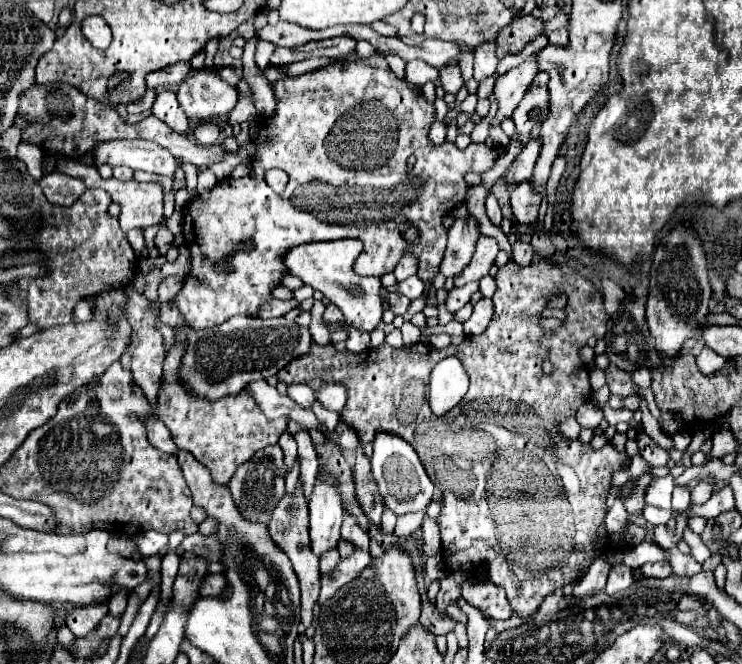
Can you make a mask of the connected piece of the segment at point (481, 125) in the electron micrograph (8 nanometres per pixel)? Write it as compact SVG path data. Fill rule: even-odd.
M481 118L471 132L471 142L485 142L487 136L489 136L489 118Z

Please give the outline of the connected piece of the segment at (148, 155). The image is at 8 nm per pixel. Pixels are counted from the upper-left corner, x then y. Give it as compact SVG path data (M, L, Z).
M147 140L99 142L99 146L95 146L91 152L95 154L93 160L95 168L99 168L101 164L131 166L133 170L145 170L175 178L175 164L171 152L155 142Z

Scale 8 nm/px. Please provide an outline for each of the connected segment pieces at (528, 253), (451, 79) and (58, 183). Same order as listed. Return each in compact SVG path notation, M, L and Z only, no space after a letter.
M515 242L513 244L513 252L511 252L511 260L517 262L519 266L529 266L533 258L533 246L525 244L525 242Z
M443 66L439 78L441 78L441 84L447 92L459 92L459 88L463 84L463 78L461 78L461 72L459 72L457 66L453 66L453 68Z
M55 172L55 178L43 176L39 180L39 186L45 198L57 206L71 206L85 192L85 184L79 178L71 178L57 172Z

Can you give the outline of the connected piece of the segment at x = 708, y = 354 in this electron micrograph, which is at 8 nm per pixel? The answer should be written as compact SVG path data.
M703 348L701 350L701 354L699 354L699 370L703 372L703 374L711 374L711 372L715 372L715 370L721 370L721 366L725 366L725 358L721 358L719 354L715 354L713 350L709 350L709 348Z

